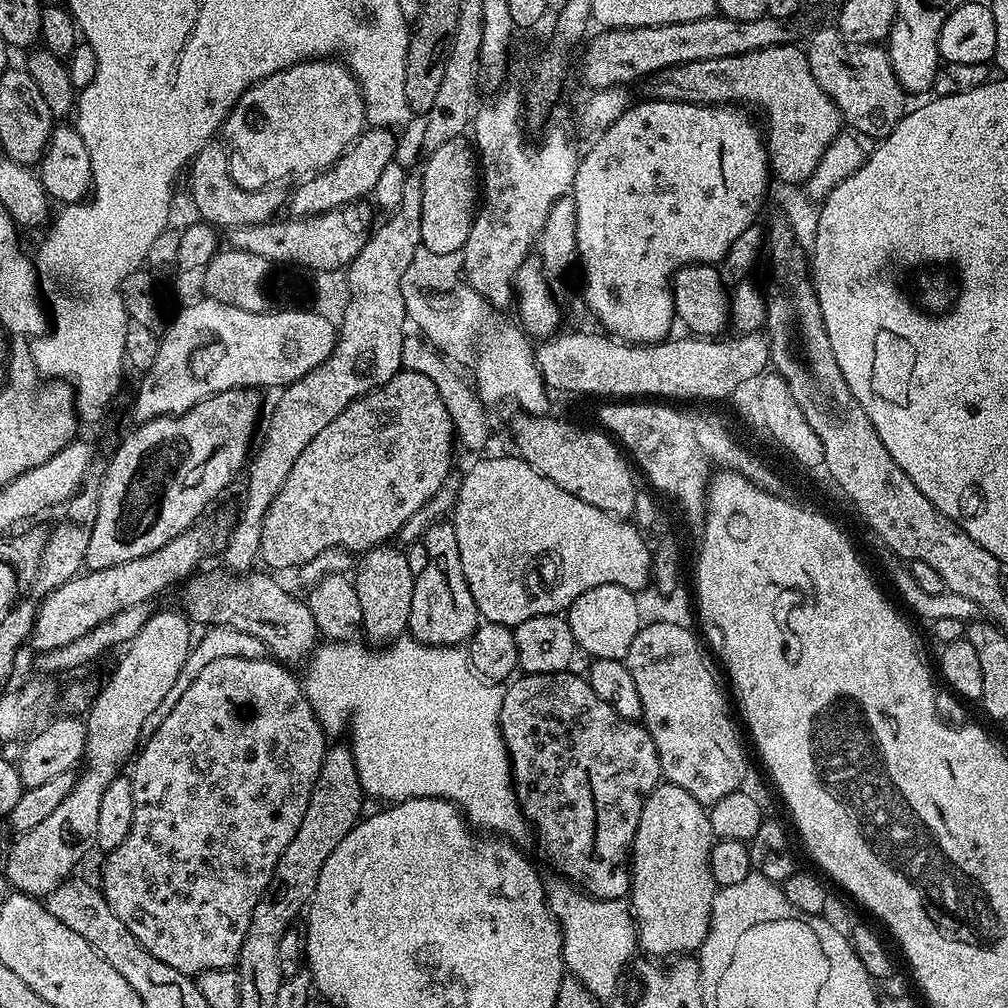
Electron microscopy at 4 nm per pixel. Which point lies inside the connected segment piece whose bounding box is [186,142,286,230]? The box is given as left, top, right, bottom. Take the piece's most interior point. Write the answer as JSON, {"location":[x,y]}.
{"location":[219,201]}

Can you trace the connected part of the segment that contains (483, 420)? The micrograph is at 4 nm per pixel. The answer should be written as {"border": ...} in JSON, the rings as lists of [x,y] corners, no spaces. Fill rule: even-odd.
{"border":[[[409,335],[402,346],[402,365],[409,372],[426,374],[434,386],[438,386],[438,394],[442,394],[442,402],[446,402],[446,410],[450,410],[452,424],[456,428],[456,440],[468,452],[480,452],[488,444],[488,412],[489,409],[476,395],[476,389],[468,384],[451,368],[449,361],[437,352],[427,340],[419,335]]]}

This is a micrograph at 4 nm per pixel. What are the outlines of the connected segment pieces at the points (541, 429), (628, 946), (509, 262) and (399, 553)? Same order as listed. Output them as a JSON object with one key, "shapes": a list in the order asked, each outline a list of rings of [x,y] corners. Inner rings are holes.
{"shapes":[[[[516,414],[513,418],[512,440],[516,443],[515,451],[520,459],[534,466],[538,474],[550,478],[554,486],[562,486],[566,494],[574,494],[574,498],[582,498],[582,502],[590,502],[590,506],[598,506],[598,510],[609,512],[614,517],[631,517],[636,510],[638,489],[636,489],[636,480],[632,477],[633,465],[622,451],[621,445],[607,431],[599,427],[596,427],[597,429],[579,428],[578,425],[571,424],[568,420],[559,420],[558,417],[552,415]]],[[[556,878],[546,888],[548,908],[560,922],[562,934],[562,950],[564,951],[564,967],[571,975],[578,977],[594,994],[597,1000],[607,1002],[616,992],[616,983],[624,972],[624,963],[637,951],[636,924],[632,920],[632,909],[624,900],[595,900],[587,892],[580,891],[575,884],[564,878]]],[[[505,87],[503,90],[497,91],[496,96],[492,100],[492,104],[488,104],[484,109],[477,111],[474,116],[474,130],[476,126],[476,140],[474,139],[474,151],[478,157],[478,176],[482,181],[482,199],[479,201],[476,214],[472,218],[472,225],[470,226],[470,234],[466,238],[462,249],[462,276],[463,279],[471,286],[475,292],[477,292],[480,297],[485,300],[486,303],[491,304],[493,309],[504,310],[504,307],[511,305],[514,300],[514,281],[518,270],[522,266],[524,260],[529,259],[530,253],[528,252],[537,247],[540,231],[544,226],[546,226],[546,216],[550,214],[550,208],[554,206],[554,202],[558,202],[558,198],[569,195],[572,191],[572,183],[576,177],[576,168],[579,167],[582,156],[578,151],[576,153],[576,148],[572,145],[572,140],[563,132],[560,128],[549,127],[547,131],[543,133],[544,141],[541,144],[536,144],[531,148],[530,145],[524,141],[524,132],[526,133],[525,125],[522,123],[522,92],[518,87],[508,88]]],[[[380,545],[363,553],[354,570],[356,576],[352,578],[362,607],[363,633],[369,641],[374,640],[377,644],[391,643],[407,631],[414,592],[415,576],[409,569],[406,553],[401,547],[393,546]]]]}

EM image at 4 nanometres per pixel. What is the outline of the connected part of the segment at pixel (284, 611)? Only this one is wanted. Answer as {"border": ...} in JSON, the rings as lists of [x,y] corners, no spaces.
{"border":[[[227,570],[219,571],[206,572],[202,576],[197,575],[191,582],[183,585],[185,588],[182,608],[189,621],[195,622],[197,625],[200,623],[204,624],[203,626],[223,626],[242,634],[250,634],[250,638],[258,638],[258,642],[262,642],[265,649],[285,666],[296,666],[299,660],[304,662],[311,657],[318,644],[318,633],[314,614],[310,614],[310,606],[307,602],[301,597],[299,600],[298,597],[291,596],[274,577],[267,576],[267,574],[272,575],[267,571],[264,573],[260,572],[261,570],[253,570],[243,574]]]}

